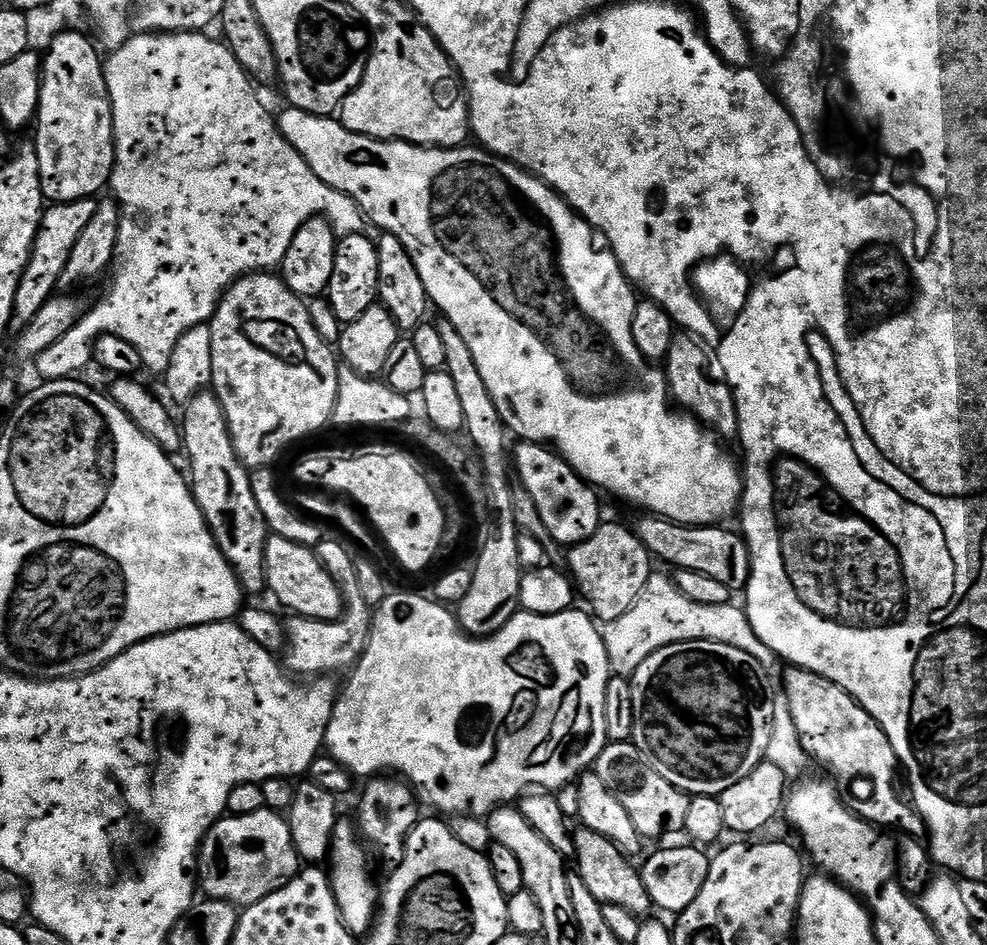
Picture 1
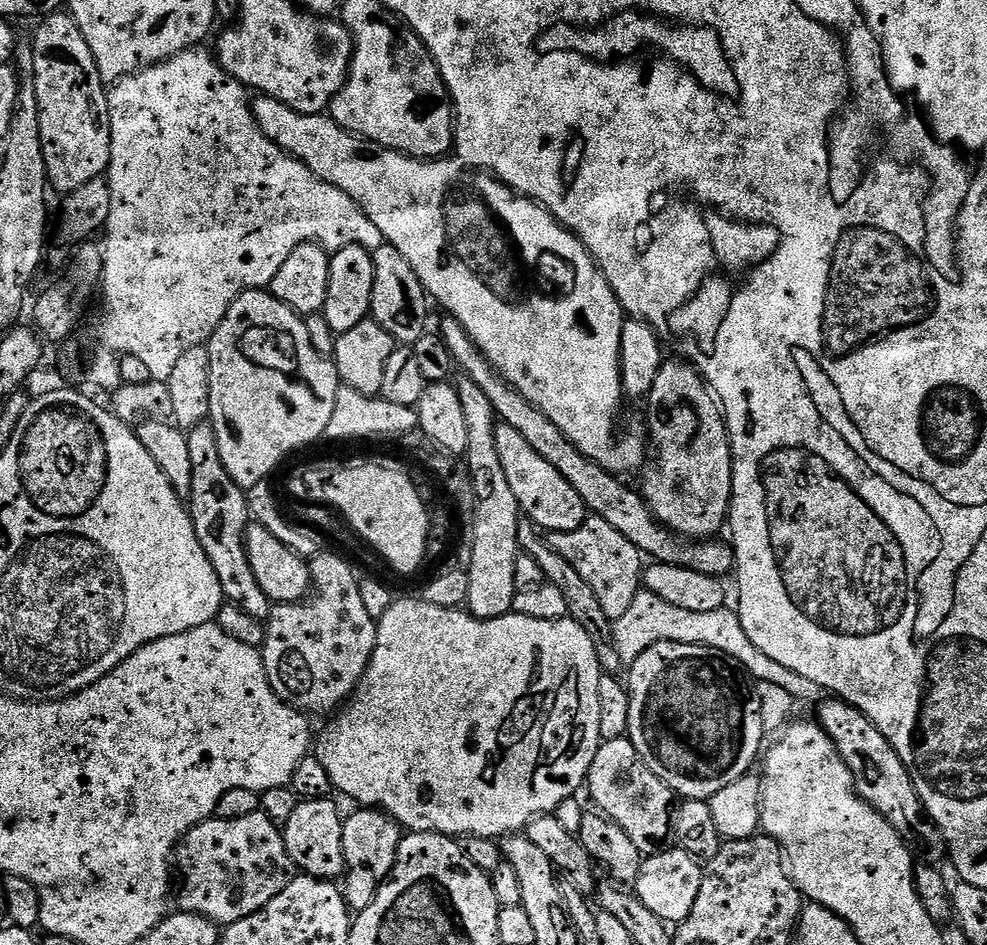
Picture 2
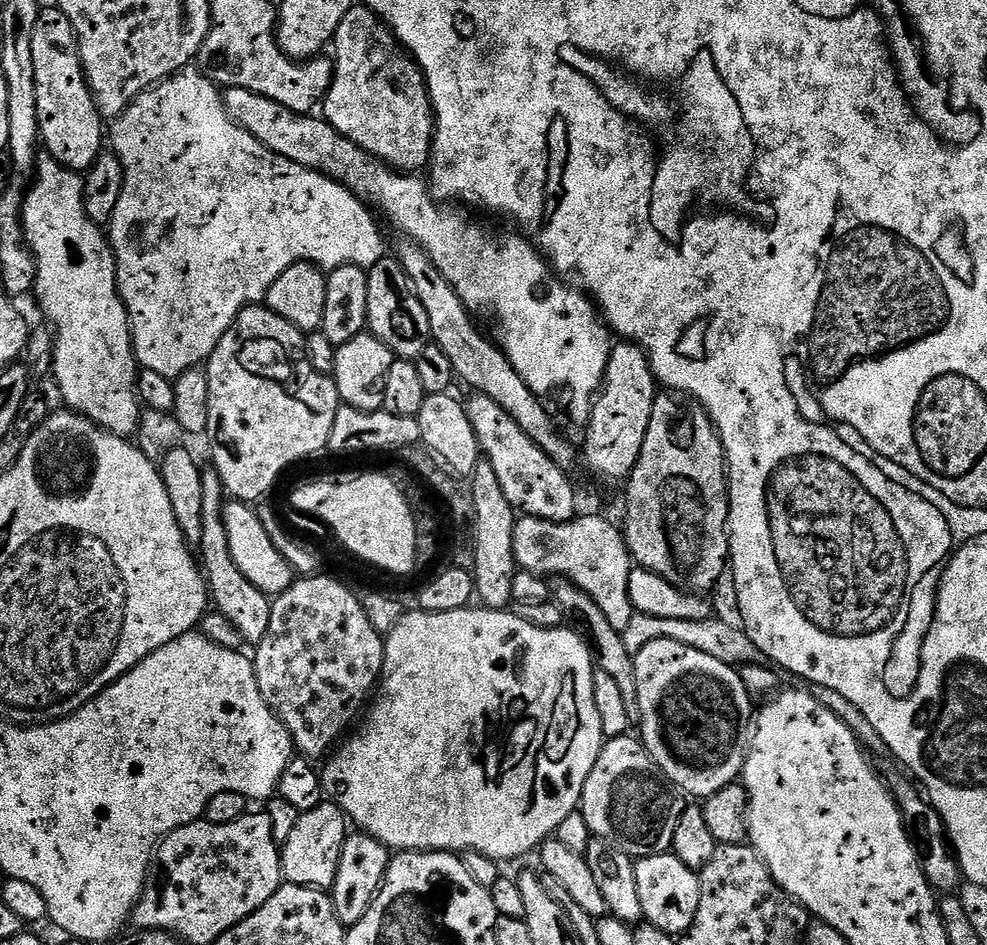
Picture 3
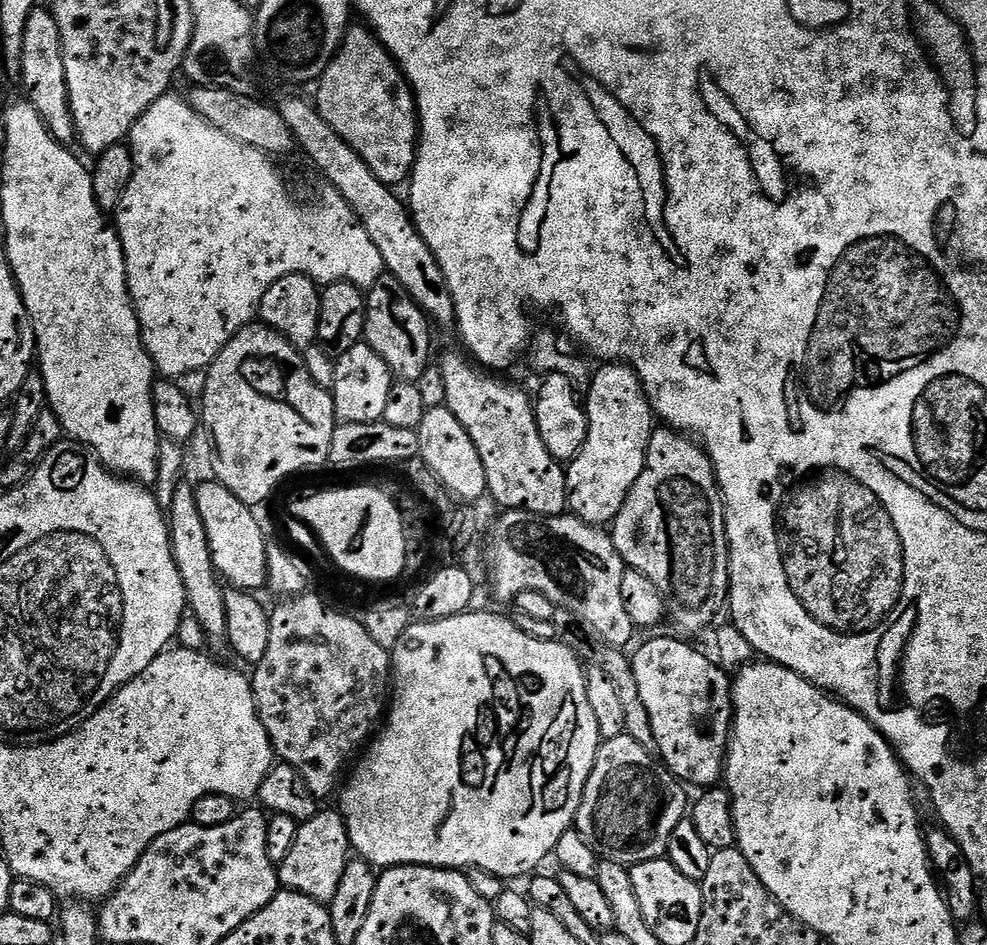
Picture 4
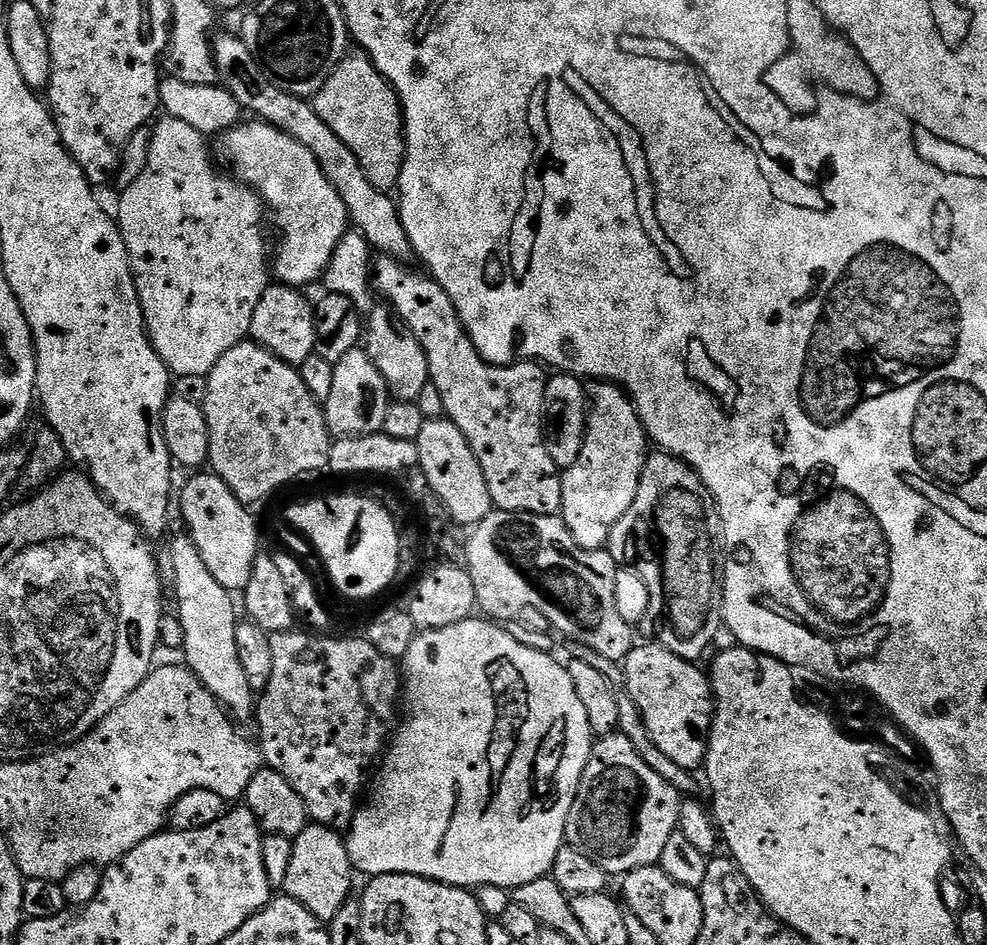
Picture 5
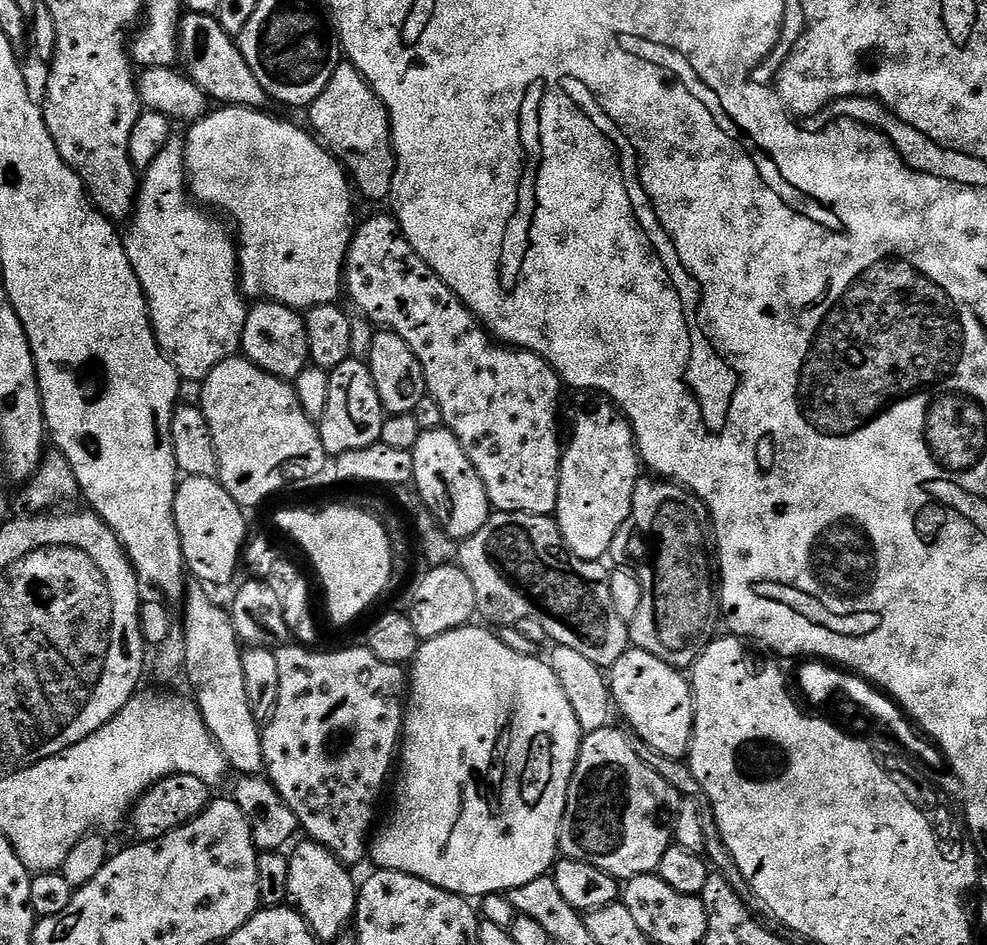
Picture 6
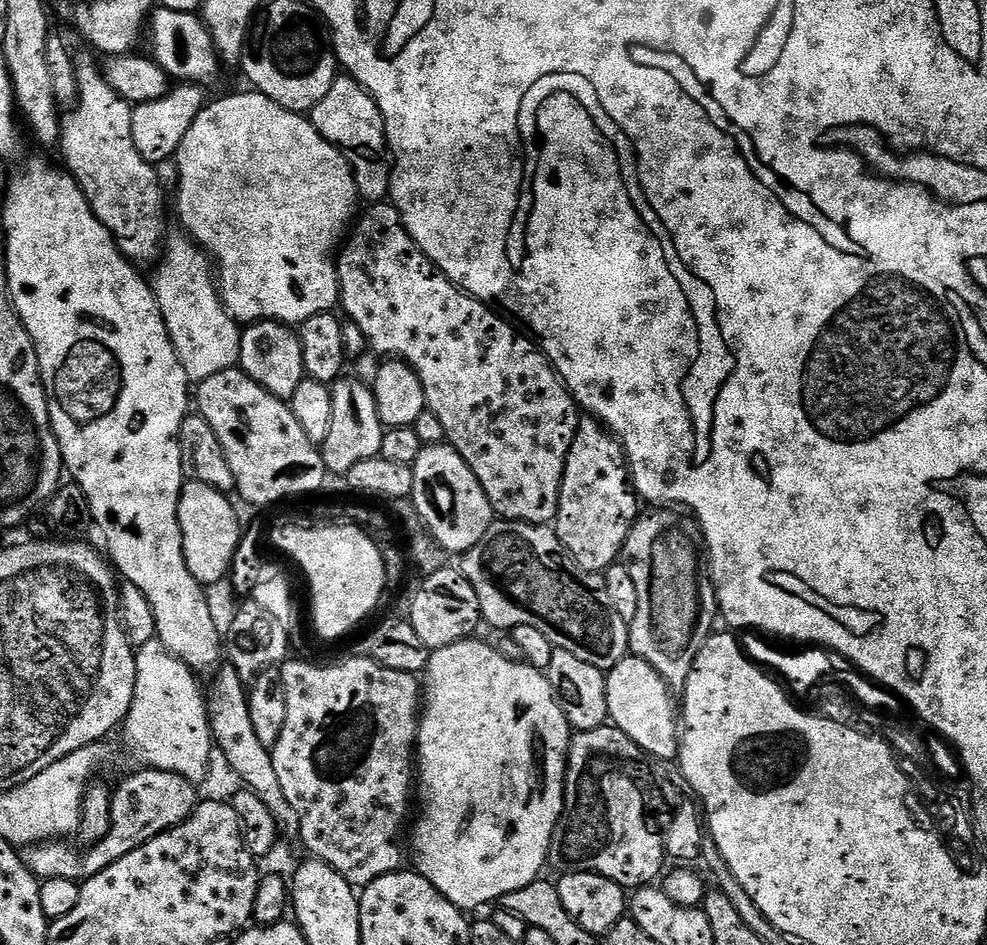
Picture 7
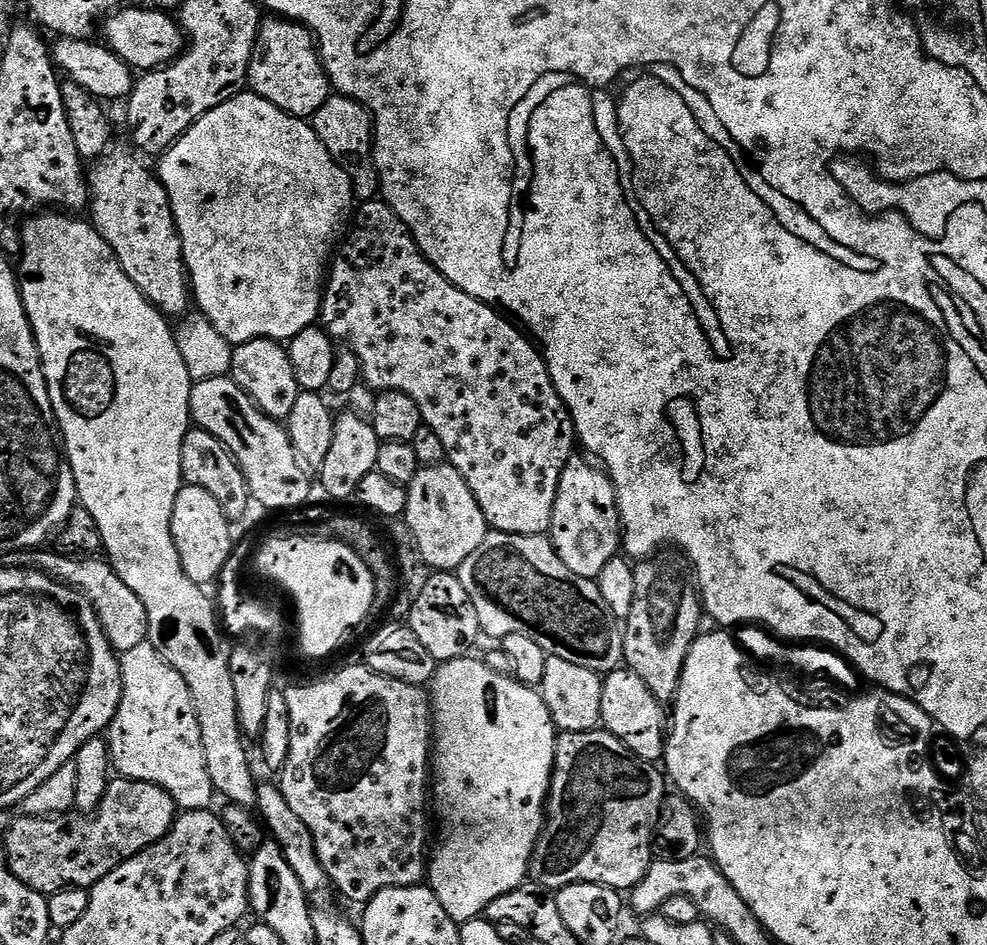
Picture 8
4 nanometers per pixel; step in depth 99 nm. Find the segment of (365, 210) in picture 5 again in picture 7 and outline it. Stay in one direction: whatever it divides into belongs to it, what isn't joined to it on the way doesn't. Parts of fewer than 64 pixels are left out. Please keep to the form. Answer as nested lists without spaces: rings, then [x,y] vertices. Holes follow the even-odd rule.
[[[157,6],[152,10],[146,32],[149,37],[152,35],[151,59],[173,81],[204,86],[217,78],[219,55],[213,46],[212,35],[196,12],[179,12]]]

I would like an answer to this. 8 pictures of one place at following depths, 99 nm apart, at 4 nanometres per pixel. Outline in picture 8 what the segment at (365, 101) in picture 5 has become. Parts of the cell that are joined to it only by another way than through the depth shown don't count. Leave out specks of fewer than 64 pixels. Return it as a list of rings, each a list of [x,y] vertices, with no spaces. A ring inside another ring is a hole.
[[[332,94],[311,116],[310,123],[318,138],[322,138],[326,150],[330,150],[332,157],[340,164],[340,169],[350,178],[353,197],[360,202],[377,199],[380,192],[380,176],[376,173],[372,154],[374,125],[371,112],[349,96]]]

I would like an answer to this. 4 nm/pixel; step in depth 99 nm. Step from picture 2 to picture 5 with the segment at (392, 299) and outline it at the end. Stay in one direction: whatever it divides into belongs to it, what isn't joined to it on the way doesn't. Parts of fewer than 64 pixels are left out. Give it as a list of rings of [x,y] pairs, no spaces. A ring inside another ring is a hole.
[[[387,304],[375,305],[366,317],[364,349],[374,362],[374,366],[378,366],[378,374],[382,374],[392,400],[415,401],[418,394],[422,394],[422,389],[430,383],[426,350],[422,350],[421,343],[414,337],[413,332]]]

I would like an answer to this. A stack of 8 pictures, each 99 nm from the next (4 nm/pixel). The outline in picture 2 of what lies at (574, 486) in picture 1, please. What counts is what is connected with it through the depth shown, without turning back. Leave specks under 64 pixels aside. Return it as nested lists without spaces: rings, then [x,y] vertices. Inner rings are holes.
[[[497,423],[496,441],[498,442],[498,458],[502,461],[502,471],[510,481],[510,490],[514,490],[514,498],[518,498],[521,513],[531,520],[537,528],[545,533],[578,530],[590,513],[582,498],[578,498],[578,490],[542,458],[542,454],[534,454],[534,446],[514,430],[514,426]]]

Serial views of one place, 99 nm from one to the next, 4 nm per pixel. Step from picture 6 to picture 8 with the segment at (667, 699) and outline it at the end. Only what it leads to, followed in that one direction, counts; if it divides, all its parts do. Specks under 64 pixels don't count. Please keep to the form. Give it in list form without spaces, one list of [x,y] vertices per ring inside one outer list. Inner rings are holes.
[[[621,666],[603,677],[602,714],[600,722],[603,731],[622,741],[638,758],[649,762],[660,762],[664,759],[666,747],[666,712],[650,694],[646,682],[638,674]]]

